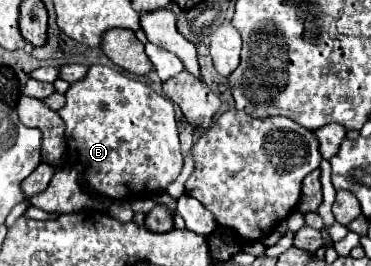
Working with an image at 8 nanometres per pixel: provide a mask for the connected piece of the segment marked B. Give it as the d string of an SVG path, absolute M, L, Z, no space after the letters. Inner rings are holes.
M103 65L89 67L87 77L79 83L73 83L65 97L67 103L63 109L59 109L59 115L67 125L65 137L71 147L69 159L71 165L79 171L81 185L89 193L99 193L115 201L131 201L145 191L167 189L167 185L177 179L183 165L183 155L179 151L179 133L173 103L169 99L157 95L145 83L129 79L123 73Z

